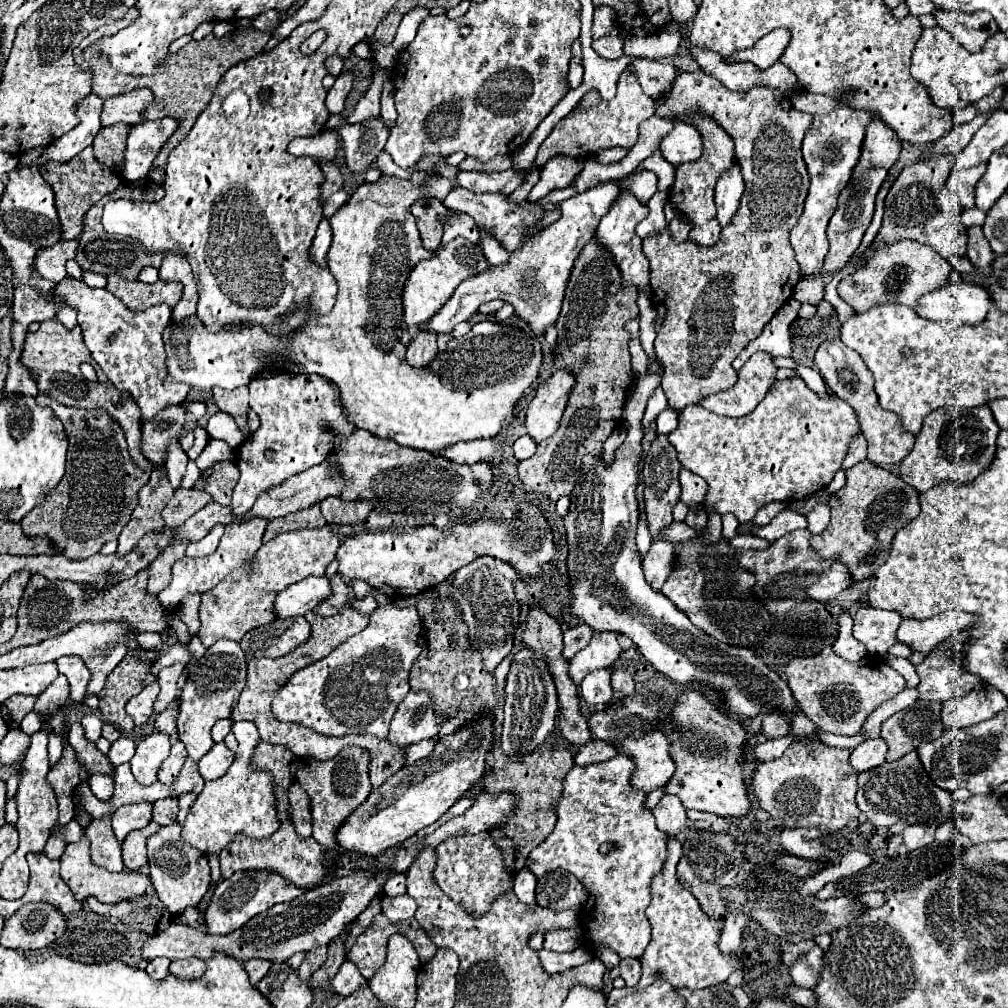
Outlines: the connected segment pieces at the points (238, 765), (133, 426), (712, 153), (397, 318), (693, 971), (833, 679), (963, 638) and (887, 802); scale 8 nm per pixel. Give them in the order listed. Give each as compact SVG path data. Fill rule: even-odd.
M236 721L232 725L232 733L238 739L238 753L228 773L216 781L208 781L204 791L198 795L196 803L190 807L188 817L182 825L184 843L200 849L206 855L220 855L228 843L236 835L248 835L252 839L270 837L280 829L280 819L276 811L276 795L272 785L272 771L254 771L252 755L256 751L256 743L260 743L260 735L256 725L250 721Z
M44 321L40 323L40 329L36 333L28 333L26 341L24 341L24 351L22 351L22 363L24 367L28 367L28 371L34 375L36 383L38 383L38 391L40 393L48 393L48 397L56 399L58 403L66 405L66 407L80 407L80 409L102 409L106 411L122 429L124 435L128 439L128 449L130 449L130 457L134 459L134 463L144 469L150 471L154 465L148 463L148 459L144 457L144 453L140 451L140 443L142 443L142 433L140 433L140 409L136 407L134 399L128 397L128 393L118 391L110 379L104 375L104 371L100 371L98 363L92 359L92 355L88 355L88 347L84 347L82 341L82 329L76 327L72 331L64 329L62 323L58 321ZM88 361L96 373L98 373L98 381L90 383L86 379L82 379L80 373L80 363Z
M694 115L688 123L692 123L702 139L704 139L704 155L694 161L694 163L682 163L676 167L676 176L674 185L670 189L670 203L678 209L680 215L684 215L690 223L692 223L692 231L690 231L690 241L700 243L700 245L716 245L718 243L718 221L716 221L716 205L714 205L714 187L716 187L716 179L720 179L720 175L728 169L732 169L734 163L734 143L732 139L726 135L724 129L720 129L718 123L714 123L712 119L704 119L700 115Z
M382 175L378 181L358 187L354 195L328 219L334 233L332 247L328 251L328 263L330 273L338 283L336 305L328 315L320 319L310 319L302 329L290 335L282 335L280 339L268 335L260 325L250 325L244 331L208 333L204 325L196 319L196 315L184 319L182 323L170 323L164 331L168 375L176 381L188 383L192 391L204 391L212 387L236 389L240 385L248 385L250 377L264 367L276 367L288 373L318 373L338 385L344 414L351 423L378 437L394 439L398 445L440 453L458 441L496 437L514 417L516 403L520 401L524 391L538 379L538 369L542 365L542 345L538 337L534 337L526 329L486 319L476 323L470 335L454 339L454 343L448 343L448 335L440 335L438 349L446 351L438 353L434 361L434 371L412 369L406 365L404 343L400 343L404 327L404 283L408 281L408 275L412 267L416 267L416 263L434 255L434 251L424 249L416 219L410 213L410 205L418 199L418 195L422 197L426 193L428 189L424 189L424 185L416 187L410 181L390 175Z
M668 837L668 855L664 861L662 871L658 871L652 877L650 893L652 901L646 909L646 917L652 925L652 941L646 947L642 961L642 977L636 987L624 987L624 989L612 989L606 995L606 1007L622 999L624 995L632 995L632 991L640 991L648 987L650 983L662 979L668 981L674 989L688 987L688 989L706 989L710 985L716 985L720 981L726 981L732 971L738 969L738 955L728 957L718 951L718 931L722 921L710 919L702 907L696 903L696 897L688 893L682 883L676 877L676 865L682 857L682 843L676 837Z
M832 645L812 657L792 657L788 665L784 665L782 675L786 677L788 687L806 717L822 731L836 735L856 735L880 703L906 689L904 677L896 673L882 657L866 655L860 661L850 663L836 655Z
M956 633L954 635L954 643L952 639L946 639L944 643L940 643L920 665L916 665L916 671L918 671L918 677L920 677L920 683L918 683L918 697L920 699L928 699L928 701L948 701L952 697L962 697L966 695L968 691L972 691L972 687L976 687L976 683L980 683L982 679L978 675L972 675L970 671L966 671L962 667L962 661L956 653L956 647L958 645L964 645L968 641L970 635L966 633Z
M910 751L900 761L886 761L884 765L858 775L856 805L874 827L892 827L898 821L908 821L908 825L940 825L952 821L952 803L956 803L954 795L932 783L916 751Z

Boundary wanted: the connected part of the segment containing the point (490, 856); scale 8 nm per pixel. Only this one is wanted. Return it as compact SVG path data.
M476 833L452 837L436 847L434 881L448 897L464 905L468 913L480 917L488 913L496 897L512 891L514 877L504 871L504 859L500 857L500 849L492 843L492 837L488 833Z

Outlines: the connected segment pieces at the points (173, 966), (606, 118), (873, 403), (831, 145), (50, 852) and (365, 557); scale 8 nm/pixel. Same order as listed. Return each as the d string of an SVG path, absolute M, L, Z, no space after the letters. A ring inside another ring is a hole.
M178 959L170 963L170 973L182 979L196 979L206 971L206 963L202 959Z
M628 67L618 79L618 93L612 101L602 101L598 107L592 107L592 109L586 109L586 111L574 109L562 121L556 123L552 133L546 137L546 141L538 149L536 165L542 167L556 153L586 157L586 155L592 155L600 149L610 149L610 147L632 149L636 145L636 139L638 139L640 123L644 123L652 115L654 115L652 99L648 95L644 95L636 75Z
M826 341L822 343L814 353L814 363L824 377L830 391L844 399L856 413L858 423L862 427L862 435L868 441L868 459L880 467L890 467L900 463L914 447L914 437L910 433L902 431L902 425L898 417L892 411L886 411L878 403L878 395L874 393L874 379L860 355L852 349L848 349L842 341Z
M806 91L798 93L798 97L794 99L794 109L812 113L814 121L808 129L808 135L802 141L802 153L810 173L810 189L804 201L804 213L800 215L796 227L790 231L790 243L796 251L796 261L800 263L802 273L820 273L830 247L826 239L826 225L838 207L840 191L848 185L852 167L856 167L860 159L864 129L868 127L868 123L872 123L872 117L868 111L856 111L840 105L830 97Z
M48 839L44 853L46 853L50 859L60 859L64 847L66 847L66 843L64 843L62 839Z
M526 507L516 513L516 519L512 523L476 521L470 525L452 525L446 531L438 531L434 525L424 525L418 527L414 533L404 535L362 533L348 537L338 547L336 561L338 573L344 577L344 581L350 583L354 579L364 579L388 597L398 599L400 595L410 597L438 585L448 575L482 555L502 559L522 575L538 575L540 569L554 557L552 531L546 517L536 507Z

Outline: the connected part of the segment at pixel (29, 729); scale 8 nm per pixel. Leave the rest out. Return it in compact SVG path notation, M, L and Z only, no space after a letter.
M28 713L24 719L22 719L22 723L20 723L20 729L24 731L24 733L28 733L28 735L32 735L32 733L36 733L38 729L42 727L42 717L38 715L38 713Z

